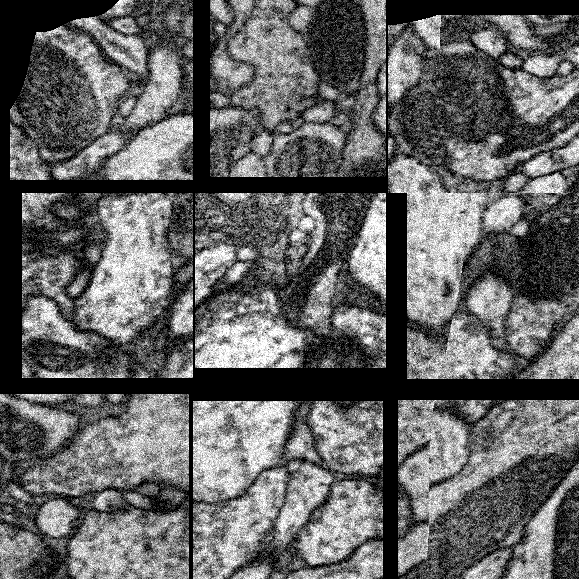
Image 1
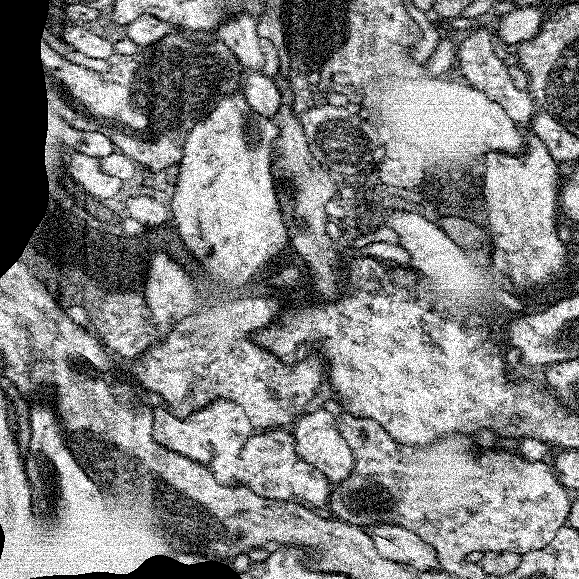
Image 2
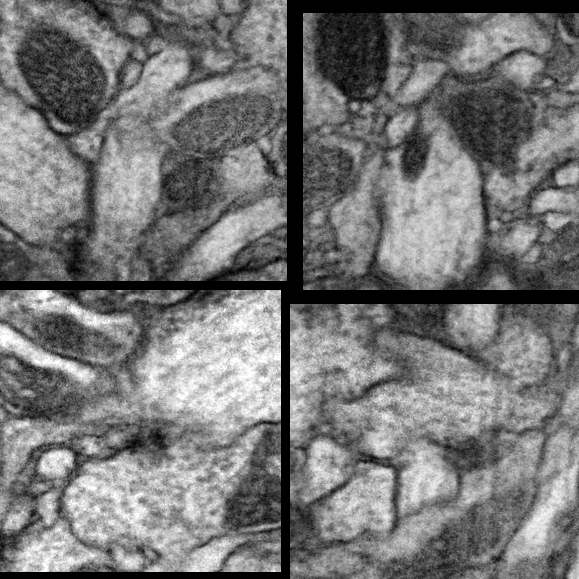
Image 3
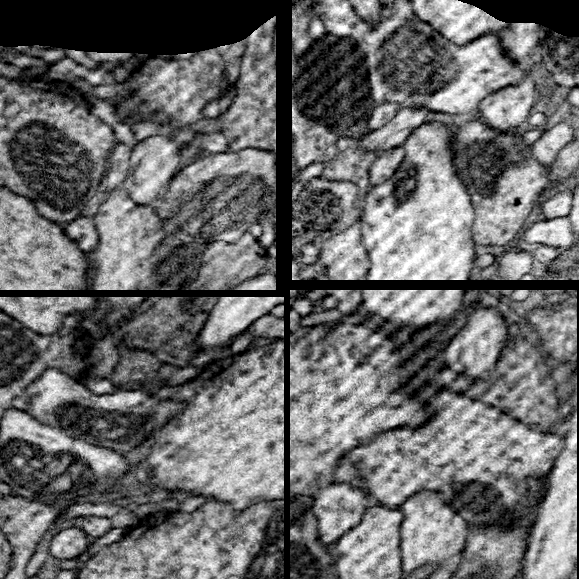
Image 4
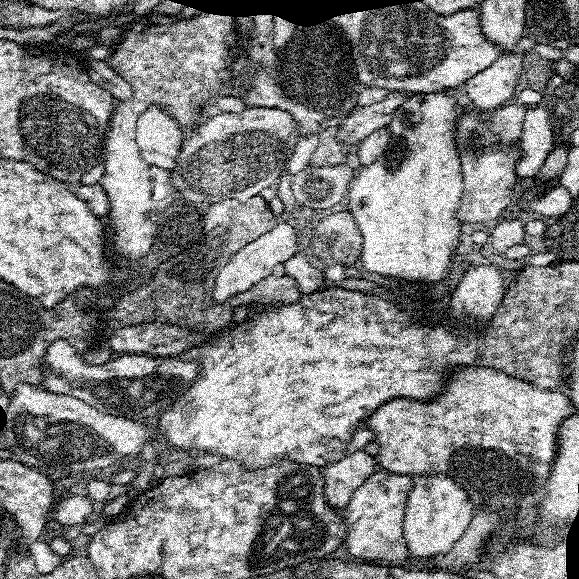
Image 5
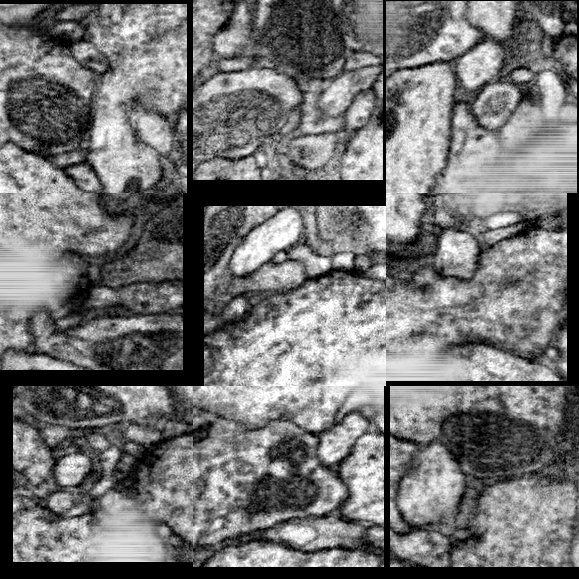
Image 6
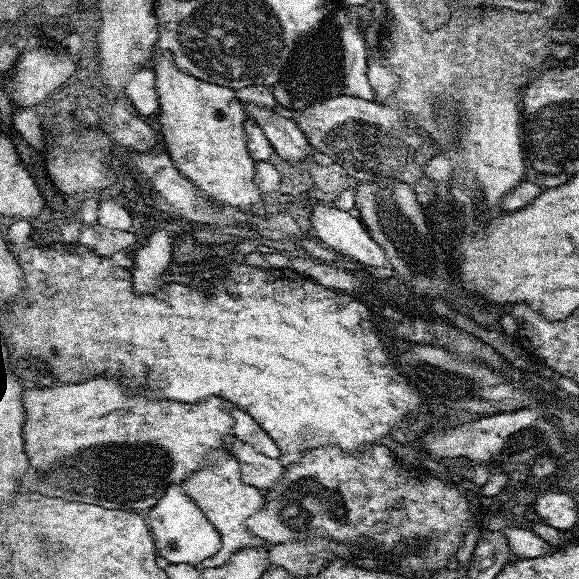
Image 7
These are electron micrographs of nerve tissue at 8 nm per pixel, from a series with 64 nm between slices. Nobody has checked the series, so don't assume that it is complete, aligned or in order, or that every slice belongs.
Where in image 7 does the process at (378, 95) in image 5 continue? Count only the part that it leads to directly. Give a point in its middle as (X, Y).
(255, 96)

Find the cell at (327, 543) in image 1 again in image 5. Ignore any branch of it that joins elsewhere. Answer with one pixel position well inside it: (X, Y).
(375, 514)

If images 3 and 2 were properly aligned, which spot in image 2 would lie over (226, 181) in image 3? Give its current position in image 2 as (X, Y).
(420, 180)

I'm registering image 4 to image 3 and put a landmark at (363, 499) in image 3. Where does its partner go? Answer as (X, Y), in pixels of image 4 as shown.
(370, 545)

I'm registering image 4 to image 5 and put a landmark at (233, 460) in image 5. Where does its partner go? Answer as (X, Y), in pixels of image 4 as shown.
(228, 496)

